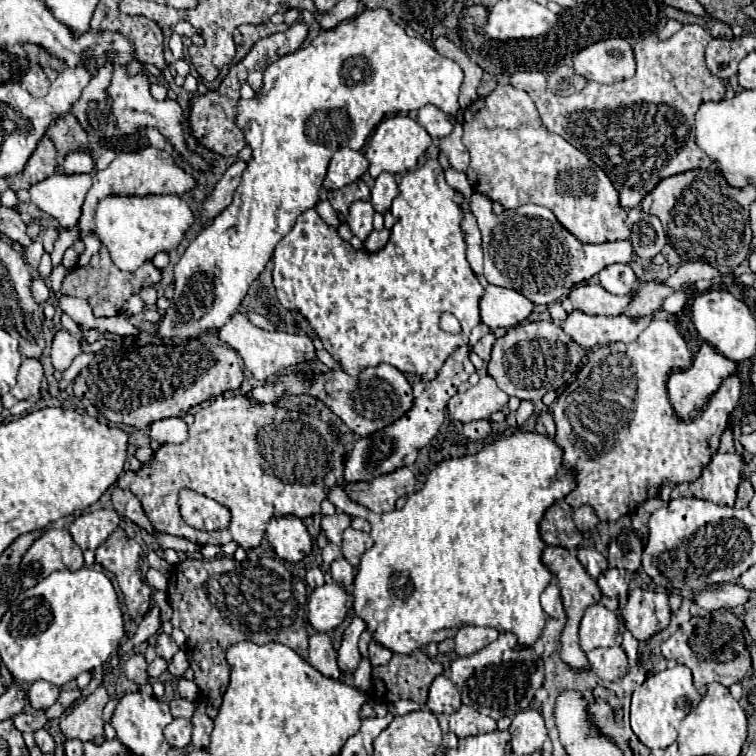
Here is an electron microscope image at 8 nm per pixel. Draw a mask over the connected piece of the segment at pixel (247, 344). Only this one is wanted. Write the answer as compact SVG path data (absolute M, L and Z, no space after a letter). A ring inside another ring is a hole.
M236 311L234 317L230 317L230 321L216 331L216 335L220 337L220 341L224 341L226 345L230 345L232 349L236 349L240 353L240 357L246 363L246 369L258 381L264 381L270 375L282 371L286 367L292 367L292 365L296 365L300 361L316 359L314 345L312 345L312 339L308 335L292 335L292 333L286 333L286 331L260 329L254 323L250 323L250 319L240 311Z

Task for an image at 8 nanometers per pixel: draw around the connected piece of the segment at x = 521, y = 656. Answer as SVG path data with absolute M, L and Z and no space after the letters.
M500 633L494 643L476 651L474 655L456 657L448 669L448 677L458 687L464 705L490 715L492 719L496 719L498 730L506 731L510 727L510 719L518 711L528 709L534 701L534 693L542 687L544 661L532 647L518 645L518 637L514 633Z

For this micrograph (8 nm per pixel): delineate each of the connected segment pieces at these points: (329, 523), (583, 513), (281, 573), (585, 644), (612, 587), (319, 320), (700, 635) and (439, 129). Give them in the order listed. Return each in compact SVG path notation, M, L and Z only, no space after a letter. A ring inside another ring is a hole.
M336 513L336 515L330 515L330 517L322 517L322 529L324 529L328 541L340 543L344 529L350 525L350 519L352 517L346 515L346 513Z
M582 505L574 509L574 523L580 531L588 531L598 525L598 515L594 513L594 509L590 509L590 505Z
M222 557L220 561L210 561L210 571L202 559L190 559L180 563L178 571L170 575L166 593L174 609L172 627L182 629L188 639L186 653L194 669L194 681L216 709L222 705L230 683L224 659L230 645L238 641L254 641L258 645L278 641L294 649L302 659L308 657L308 629L304 625L306 585L276 559L262 557L258 561L246 559L238 563L230 557Z
M594 603L586 609L580 623L580 647L584 653L596 647L612 647L618 639L618 617L602 603Z
M608 568L608 571L604 571L598 578L598 586L605 596L616 597L620 603L627 601L629 585L616 568Z
M428 157L424 165L420 165L418 169L414 169L414 171L410 171L410 173L406 173L406 175L402 177L398 189L400 189L400 193L398 193L398 197L394 199L392 209L390 209L392 215L396 217L396 225L392 227L390 241L386 243L384 249L380 249L380 251L376 251L376 253L364 253L364 251L352 249L350 243L344 243L344 241L338 237L336 229L328 227L328 225L316 215L314 209L308 209L308 211L304 211L304 213L296 219L296 225L292 227L292 231L278 241L278 245L276 245L276 249L274 249L274 255L272 255L272 259L274 259L272 277L274 277L276 297L278 297L280 305L282 305L284 309L300 311L300 313L310 321L310 327L318 333L318 337L320 337L324 349L342 365L342 369L344 369L348 375L358 375L364 367L372 367L372 365L378 365L378 363L390 363L390 365L394 365L396 369L400 369L402 373L416 373L416 375L422 375L422 377L432 379L432 377L436 375L436 371L444 365L446 357L448 357L452 351L456 351L458 345L468 343L468 337L470 337L472 327L480 323L478 301L480 301L480 297L482 297L482 293L484 293L484 287L476 281L476 277L474 277L474 273L472 273L472 269L470 269L470 265L468 265L468 261L466 261L466 255L464 255L466 243L464 243L464 237L462 237L462 231L460 231L462 209L452 201L452 197L454 197L456 191L454 191L452 187L448 187L448 183L446 183L446 179L444 179L444 171L442 171L438 159L436 159L436 157ZM446 311L452 313L452 315L456 315L456 319L458 319L460 325L462 325L462 333L452 335L452 333L446 333L446 331L440 329L438 319L440 319L440 315L446 313Z
M714 611L708 617L692 617L690 621L682 623L678 631L662 643L662 653L666 659L674 659L676 663L686 665L692 671L694 687L702 696L706 694L707 685L712 681L730 687L732 683L738 683L752 673L750 653L746 649L746 639L742 633L742 621L730 611Z
M426 105L418 109L418 123L428 131L432 139L442 139L452 133L454 123L462 123L464 109L458 109L456 113L442 113L436 105Z

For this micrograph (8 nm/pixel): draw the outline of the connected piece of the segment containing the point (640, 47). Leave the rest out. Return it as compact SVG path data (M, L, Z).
M684 25L666 41L650 35L634 45L636 75L632 79L612 85L588 81L588 85L580 93L568 97L554 95L546 87L546 77L540 71L518 71L510 75L510 85L526 91L534 99L544 127L552 133L558 133L576 149L586 153L618 189L620 205L632 209L640 205L644 195L650 193L660 179L690 169L708 169L714 163L710 161L710 157L706 157L706 153L702 153L702 149L698 149L694 141L694 113L702 103L720 101L726 93L724 83L714 77L704 63L704 47L710 39L710 33L706 33L700 25Z

